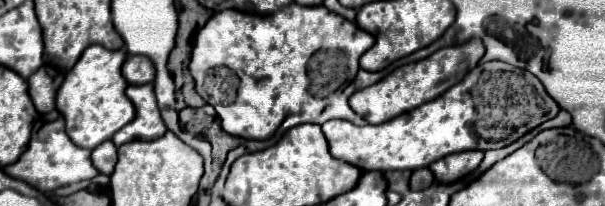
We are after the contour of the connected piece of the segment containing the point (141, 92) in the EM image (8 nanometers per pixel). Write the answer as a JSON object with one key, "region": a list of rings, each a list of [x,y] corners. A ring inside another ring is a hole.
{"region":[[[130,84],[126,88],[126,96],[136,106],[136,118],[112,136],[112,142],[116,146],[122,146],[132,140],[156,140],[158,136],[166,134],[168,128],[160,118],[152,84],[142,84],[142,86]]]}

